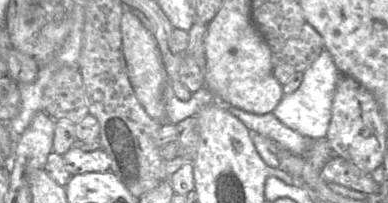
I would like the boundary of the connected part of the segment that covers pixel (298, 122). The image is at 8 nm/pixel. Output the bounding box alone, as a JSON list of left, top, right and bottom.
[273,49,341,140]

